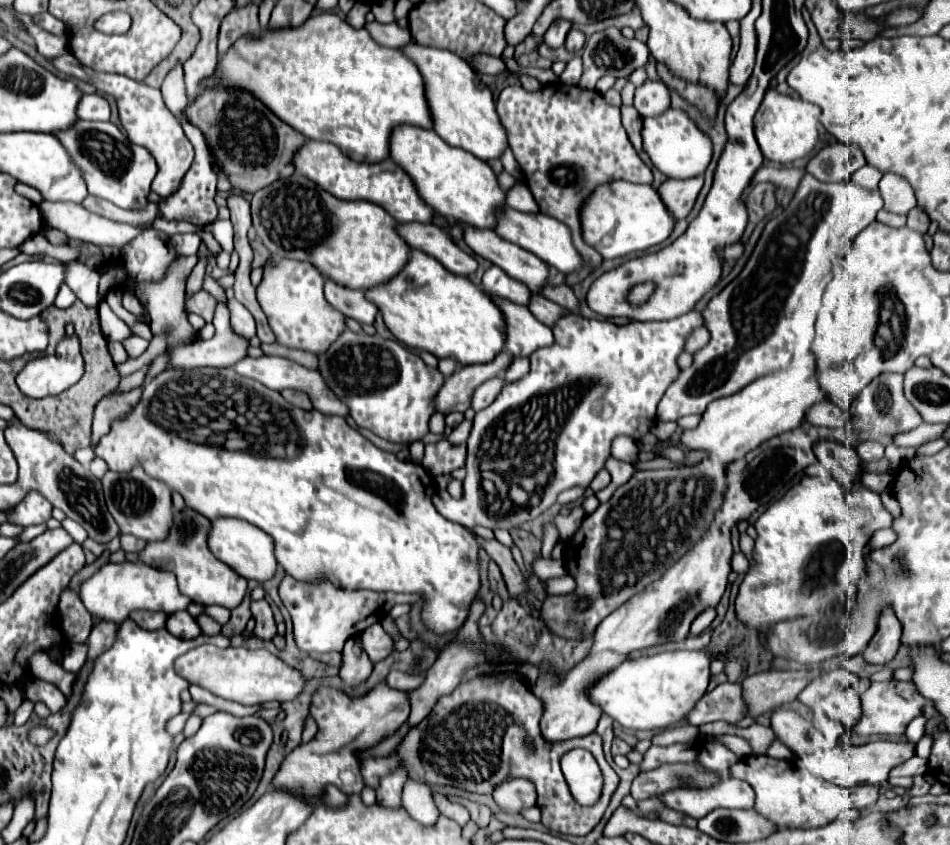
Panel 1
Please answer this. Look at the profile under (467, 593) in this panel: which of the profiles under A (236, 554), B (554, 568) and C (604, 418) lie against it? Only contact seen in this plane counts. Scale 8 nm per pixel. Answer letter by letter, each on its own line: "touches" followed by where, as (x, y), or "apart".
A: touches (258, 528)
B: apart
C: touches (450, 519)

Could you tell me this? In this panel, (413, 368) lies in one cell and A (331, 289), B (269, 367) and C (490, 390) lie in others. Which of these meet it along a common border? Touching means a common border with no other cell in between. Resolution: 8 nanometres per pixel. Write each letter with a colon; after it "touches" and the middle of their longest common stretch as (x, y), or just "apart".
A: touches (405, 344)
B: touches (332, 391)
C: apart

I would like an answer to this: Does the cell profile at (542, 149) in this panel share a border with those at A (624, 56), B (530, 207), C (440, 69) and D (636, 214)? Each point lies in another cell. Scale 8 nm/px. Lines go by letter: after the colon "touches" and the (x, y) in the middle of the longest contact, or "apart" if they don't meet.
A: touches (585, 88)
B: touches (531, 194)
C: touches (502, 122)
D: touches (587, 199)

